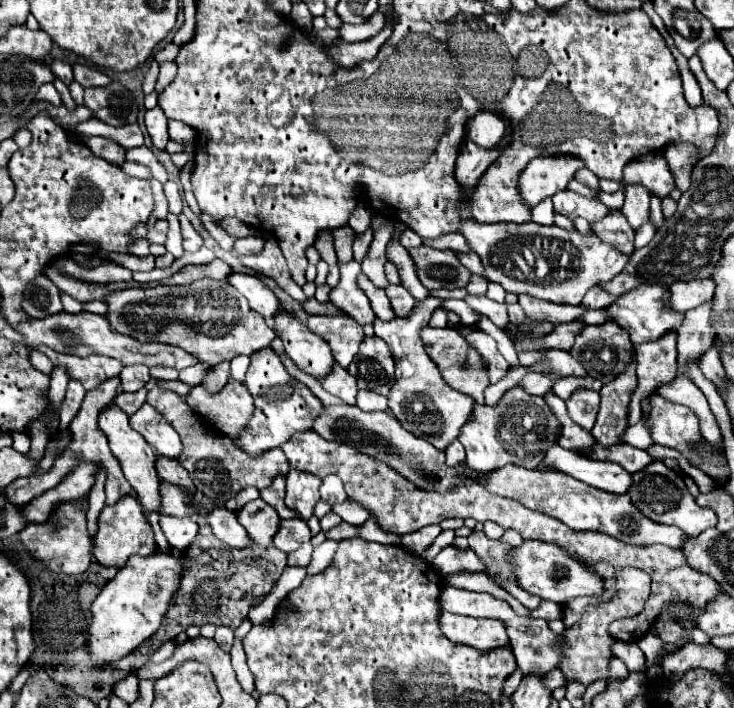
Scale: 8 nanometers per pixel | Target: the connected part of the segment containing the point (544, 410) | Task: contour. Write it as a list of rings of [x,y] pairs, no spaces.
[[[516,385],[506,391],[496,405],[474,403],[470,421],[462,425],[458,441],[466,449],[466,463],[476,471],[486,473],[504,467],[506,463],[526,465],[526,459],[530,459],[530,463],[542,459],[556,437],[556,427],[560,429],[560,421],[544,397],[530,395],[520,385]]]

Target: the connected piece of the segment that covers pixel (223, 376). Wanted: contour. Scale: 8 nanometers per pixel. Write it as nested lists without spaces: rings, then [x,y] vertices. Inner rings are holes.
[[[224,361],[208,371],[208,375],[204,377],[202,385],[204,385],[208,391],[220,391],[220,389],[226,385],[229,376],[230,362]],[[210,377],[212,377],[212,379],[210,379]]]

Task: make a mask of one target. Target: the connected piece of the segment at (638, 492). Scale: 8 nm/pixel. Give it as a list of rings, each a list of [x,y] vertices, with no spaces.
[[[652,465],[644,467],[642,471],[632,473],[632,485],[628,489],[628,495],[642,515],[654,519],[656,523],[680,527],[686,535],[700,535],[704,529],[716,525],[714,511],[710,511],[708,507],[700,507],[686,491],[682,477],[676,473],[652,473]]]

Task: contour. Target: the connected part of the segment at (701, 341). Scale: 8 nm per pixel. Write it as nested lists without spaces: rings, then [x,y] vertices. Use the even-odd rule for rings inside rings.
[[[710,299],[710,301],[706,301],[706,303],[702,303],[700,307],[690,309],[690,311],[684,313],[684,321],[682,321],[680,329],[678,329],[678,375],[684,375],[684,367],[682,367],[682,365],[684,365],[688,359],[698,361],[700,355],[712,347],[712,341],[714,341],[712,305],[714,305],[714,301]]]

